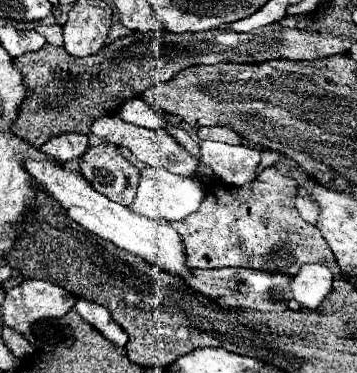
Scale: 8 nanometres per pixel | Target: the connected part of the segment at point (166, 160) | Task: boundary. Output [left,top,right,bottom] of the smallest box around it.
[91,115,199,175]

